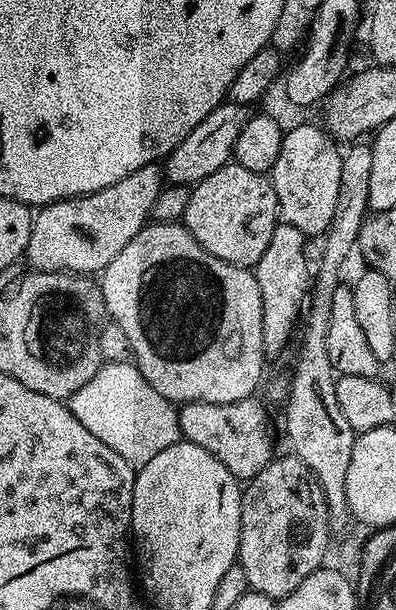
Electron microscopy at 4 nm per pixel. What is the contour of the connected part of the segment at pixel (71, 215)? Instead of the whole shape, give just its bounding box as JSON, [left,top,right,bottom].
[26,163,165,276]

